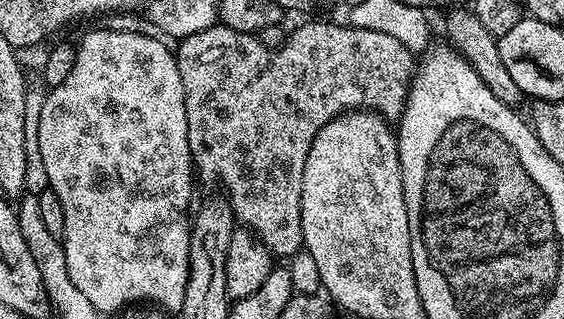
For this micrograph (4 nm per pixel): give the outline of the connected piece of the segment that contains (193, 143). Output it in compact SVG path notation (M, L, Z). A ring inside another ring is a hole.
M303 23L295 32L284 38L280 47L266 47L255 35L246 35L222 25L205 29L201 33L193 33L189 37L178 40L175 51L177 69L181 73L181 85L185 93L185 121L189 133L189 149L191 162L196 176L199 175L207 183L219 182L227 192L225 198L236 220L251 234L267 246L272 256L300 254L303 247L303 230L299 220L299 180L301 178L301 161L306 159L317 133L329 121L336 119L345 111L366 109L374 111L388 121L398 120L407 104L407 93L417 70L416 56L397 37L389 37L389 33L376 33L373 29L361 29L339 23Z

